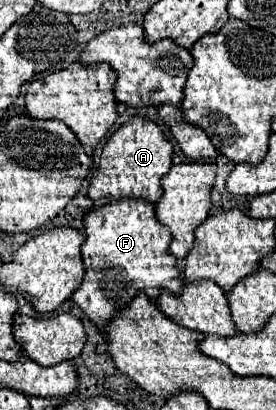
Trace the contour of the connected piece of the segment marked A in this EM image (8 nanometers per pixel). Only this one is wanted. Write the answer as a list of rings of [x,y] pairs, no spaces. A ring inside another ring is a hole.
[[[131,117],[107,139],[101,153],[101,163],[89,181],[87,195],[93,199],[95,207],[109,205],[125,197],[157,203],[163,195],[161,177],[171,169],[171,159],[173,145],[165,139],[159,125],[145,117]]]

